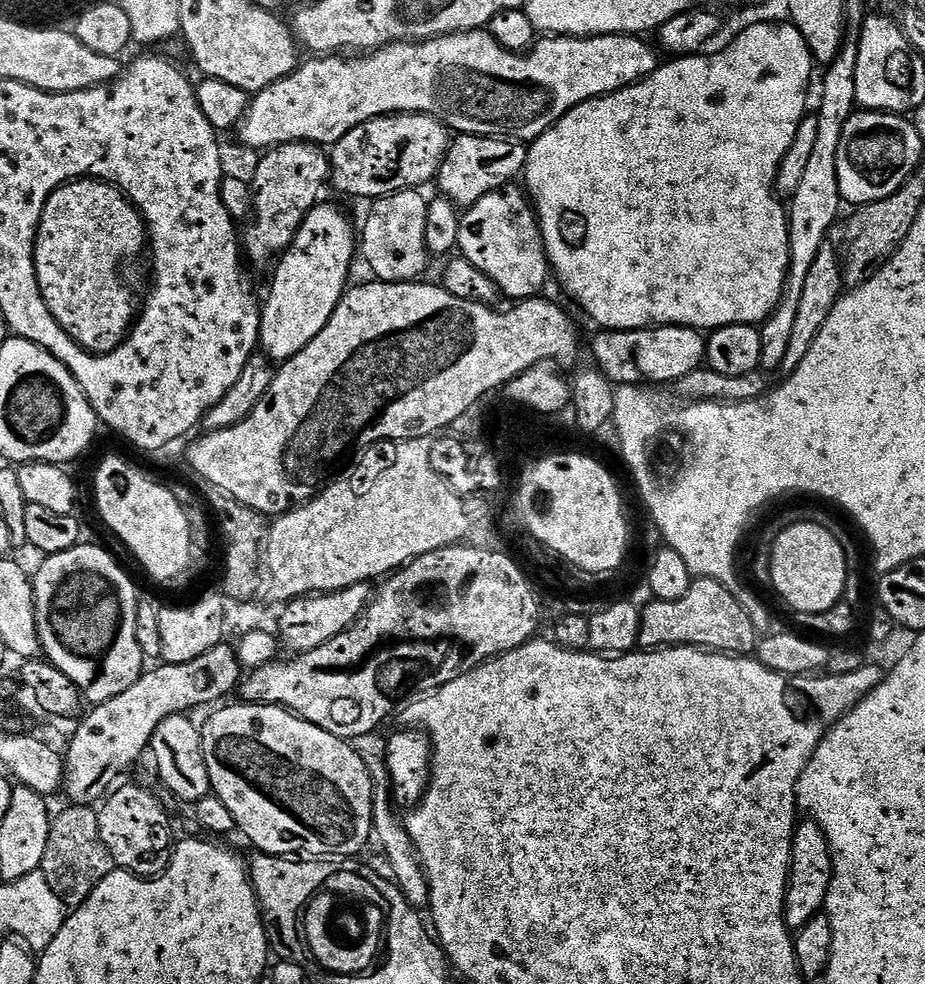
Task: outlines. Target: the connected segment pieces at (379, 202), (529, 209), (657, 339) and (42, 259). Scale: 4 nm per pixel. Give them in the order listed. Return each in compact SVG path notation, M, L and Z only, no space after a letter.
M405 190L377 199L368 212L364 232L359 233L358 248L362 260L368 263L375 279L389 284L416 282L428 268L430 253L424 235L426 234L426 210L428 200L420 197L419 191Z
M505 186L486 194L461 215L456 248L459 255L465 256L475 268L486 274L486 278L490 278L490 282L494 282L501 297L509 296L512 302L519 302L531 300L543 293L540 291L543 290L548 276L550 280L550 265L548 252L544 249L540 225L536 219L536 209L532 207L531 199L526 195L523 187L512 187L516 186Z
M662 324L659 326L637 326L634 330L629 332L622 332L619 330L600 330L596 337L592 340L592 356L594 359L595 367L599 368L609 380L612 381L613 385L619 386L622 384L635 384L639 385L643 382L648 386L672 386L675 385L677 380L686 378L686 374L690 374L694 369L701 367L706 360L706 336L701 329L690 328L687 324Z
M81 178L64 184L47 199L46 206L43 207L42 218L39 222L39 230L36 231L35 277L38 278L39 292L42 294L46 308L50 310L51 316L70 334L72 340L80 348L84 348L96 355L104 355L116 349L131 331L136 317L136 305L134 306L134 294L130 286L128 274L120 266L122 262L130 264L136 261L141 256L143 250L145 253L147 244L147 224L144 223L143 216L133 206L131 200L112 184L95 178Z

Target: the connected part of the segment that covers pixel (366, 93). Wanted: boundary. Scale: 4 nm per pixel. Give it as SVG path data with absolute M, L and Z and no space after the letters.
M473 30L471 32L452 32L449 36L436 36L432 40L387 44L381 48L371 49L359 58L352 58L356 60L340 60L344 58L336 54L324 54L319 58L308 58L312 60L306 61L305 64L303 61L295 72L283 76L278 82L274 82L268 88L255 93L251 97L247 114L244 115L244 119L238 125L238 133L240 132L240 140L246 147L260 148L259 150L276 148L280 144L289 144L299 140L304 140L307 144L333 146L360 123L370 122L371 119L378 119L380 116L392 116L396 113L420 113L440 120L456 134L498 136L521 142L531 142L539 138L546 129L553 128L572 108L577 108L578 105L584 104L587 100L597 100L600 96L607 96L609 92L617 92L620 88L628 88L639 80L645 80L652 75L660 67L662 60L661 57L656 57L657 49L651 43L648 45L644 40L647 39L636 34L617 34L614 36L554 36L548 34L537 39L536 43L526 52L511 52L502 47L487 30Z

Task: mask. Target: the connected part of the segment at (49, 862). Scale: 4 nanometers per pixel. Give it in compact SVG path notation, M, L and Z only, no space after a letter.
M92 806L67 807L52 816L50 838L46 842L46 854L42 854L40 871L46 882L50 882L50 890L62 898L65 909L71 910L90 898L98 882L114 871L114 865L98 830L97 809Z

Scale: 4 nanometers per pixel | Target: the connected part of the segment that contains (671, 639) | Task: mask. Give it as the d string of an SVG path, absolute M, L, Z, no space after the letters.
M693 579L690 590L682 594L674 602L665 600L649 599L648 605L640 608L640 639L639 647L644 650L657 648L679 648L681 646L707 646L709 649L725 654L752 654L756 651L758 637L755 632L750 614L738 602L738 598L729 592L724 585L717 580Z

